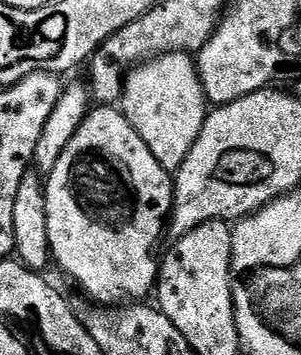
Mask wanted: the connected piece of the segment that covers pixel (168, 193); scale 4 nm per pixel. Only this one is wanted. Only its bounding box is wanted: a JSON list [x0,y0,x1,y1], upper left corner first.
[44,106,174,306]

